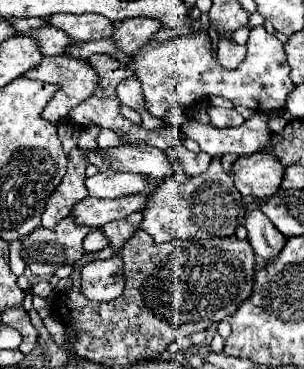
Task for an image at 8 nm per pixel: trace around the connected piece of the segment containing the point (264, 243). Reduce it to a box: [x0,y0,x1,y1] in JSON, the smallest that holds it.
[244,207,286,261]

